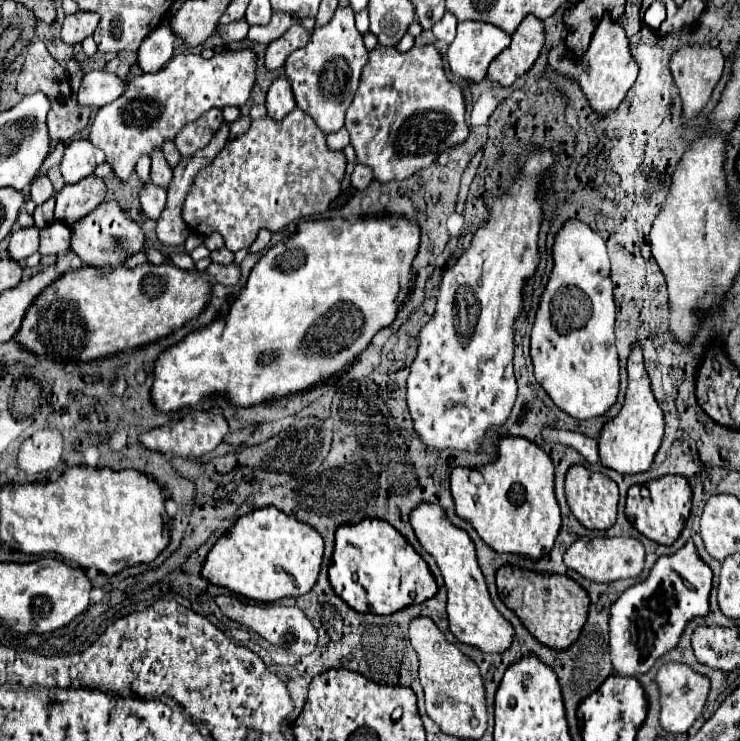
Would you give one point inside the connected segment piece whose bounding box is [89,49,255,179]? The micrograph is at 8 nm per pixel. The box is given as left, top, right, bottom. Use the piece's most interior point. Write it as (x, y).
(156, 105)

